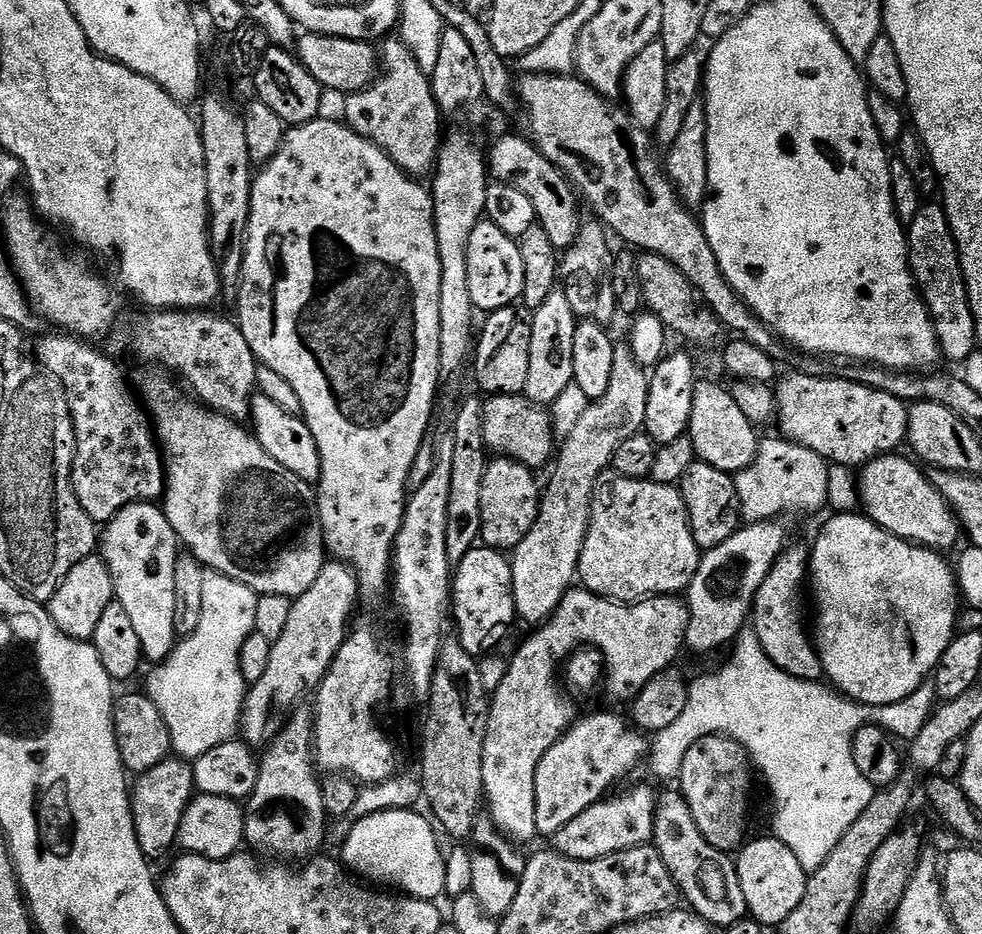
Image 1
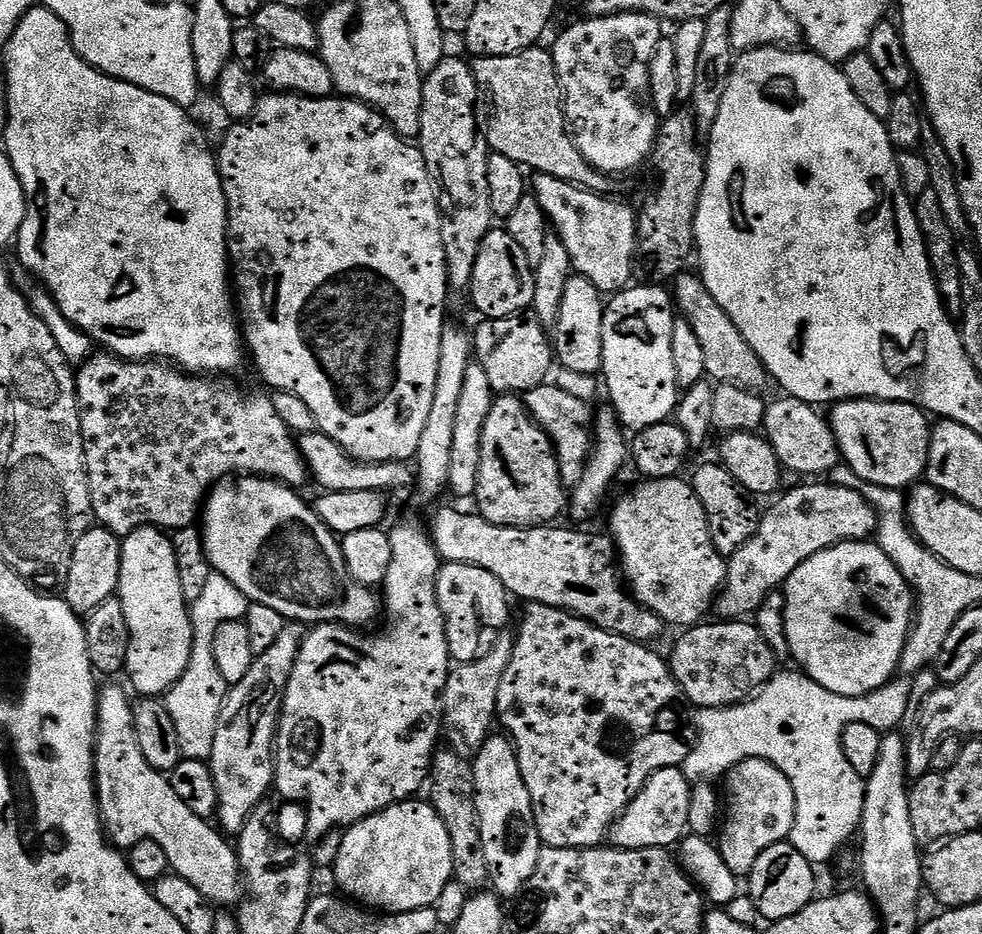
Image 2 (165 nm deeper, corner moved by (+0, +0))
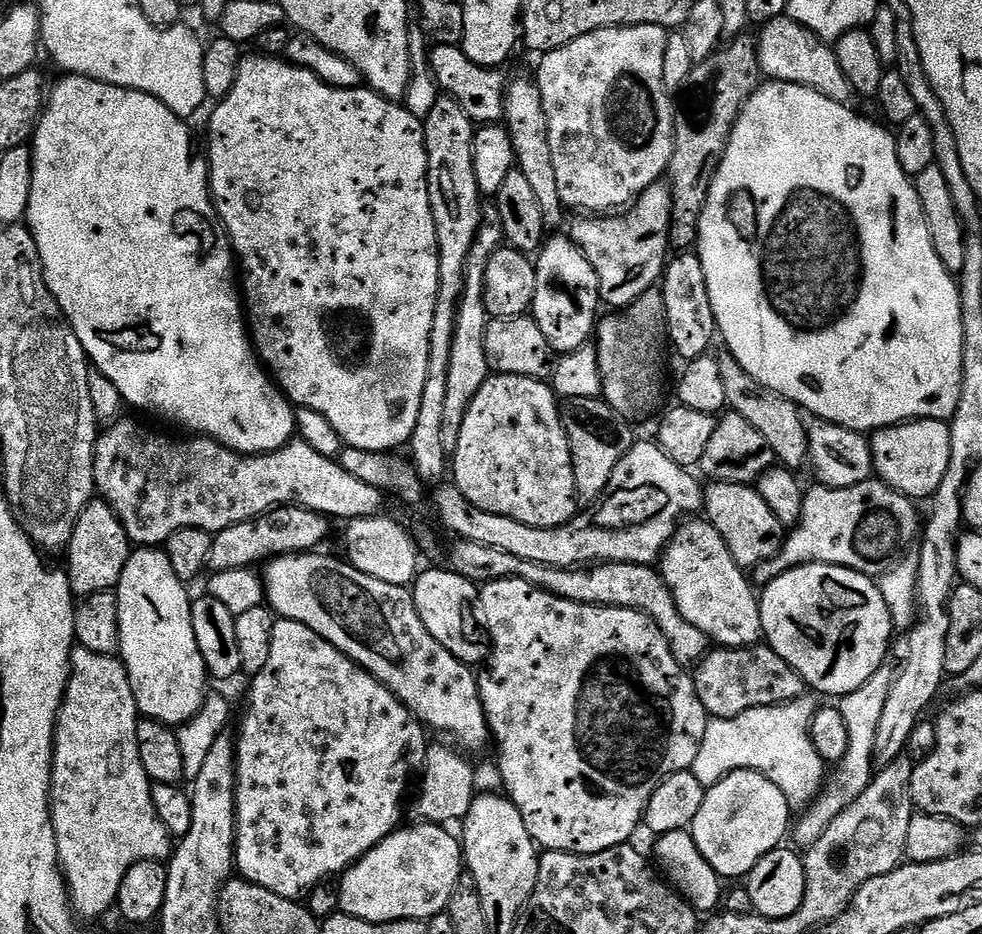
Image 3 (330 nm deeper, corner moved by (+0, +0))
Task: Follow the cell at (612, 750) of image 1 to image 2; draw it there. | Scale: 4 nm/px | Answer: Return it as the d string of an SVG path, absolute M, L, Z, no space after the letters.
M525 603L523 608L524 617L520 620L520 629L515 629L514 632L514 650L512 651L512 657L510 658L510 666L506 666L506 674L502 674L502 686L498 686L498 706L496 707L498 724L499 727L501 724L501 726L505 728L501 729L506 733L508 739L512 741L512 745L516 747L518 770L522 774L522 782L526 782L526 790L530 792L530 802L532 803L532 809L534 810L534 822L536 823L536 829L538 830L541 841L543 841L543 843L549 848L599 848L605 843L606 837L609 835L612 827L612 823L614 823L614 821L628 809L628 803L638 794L638 790L642 790L642 786L648 781L650 774L654 774L663 768L678 768L683 765L684 760L688 757L688 749L694 740L694 712L688 701L684 698L684 691L680 689L678 682L672 676L672 669L669 661L665 659L665 657L663 660L658 653L651 652L653 649L649 647L649 645L640 644L637 640L627 640L618 634L610 634L606 630L594 626L589 620L584 620L580 616L575 616L569 612L563 612L561 608L529 603Z

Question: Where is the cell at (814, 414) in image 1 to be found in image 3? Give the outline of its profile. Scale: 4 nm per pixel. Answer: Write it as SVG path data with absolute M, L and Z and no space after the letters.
M910 420L871 433L875 475L913 502L927 501L942 486L950 466L952 429L946 420Z

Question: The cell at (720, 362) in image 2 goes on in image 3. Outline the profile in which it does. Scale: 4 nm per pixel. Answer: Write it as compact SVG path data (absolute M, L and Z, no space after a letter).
M730 354L719 357L720 369L722 370L722 386L726 389L728 408L733 412L742 414L758 434L762 434L765 445L770 449L771 455L783 467L791 470L799 470L803 464L807 465L810 460L808 453L809 425L804 425L805 417L802 415L800 405L788 400L782 394L762 386L733 358Z

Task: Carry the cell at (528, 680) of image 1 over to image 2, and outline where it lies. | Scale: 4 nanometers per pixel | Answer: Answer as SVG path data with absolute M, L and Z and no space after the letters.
M489 735L484 745L475 749L471 761L476 809L491 887L501 897L515 898L536 872L542 841L534 822L530 792L526 790L526 782L522 782L522 774L518 770L516 747L507 735L496 735Z

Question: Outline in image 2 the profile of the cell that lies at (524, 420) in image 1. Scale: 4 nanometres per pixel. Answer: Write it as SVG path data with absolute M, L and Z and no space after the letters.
M551 382L540 384L534 390L523 393L524 404L532 415L532 421L552 439L552 449L560 467L560 477L565 489L571 490L580 481L580 474L588 459L590 441L594 435L594 412L589 401L573 398L566 390L558 390Z

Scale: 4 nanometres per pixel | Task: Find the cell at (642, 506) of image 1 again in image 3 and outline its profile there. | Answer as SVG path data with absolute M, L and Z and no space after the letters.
M692 518L681 523L658 561L658 571L674 594L682 618L686 618L690 626L698 626L709 641L726 648L751 648L765 639L753 581L744 577L747 576L745 569L734 562L734 554L730 554L726 542L722 542L722 534L718 534L707 519Z

